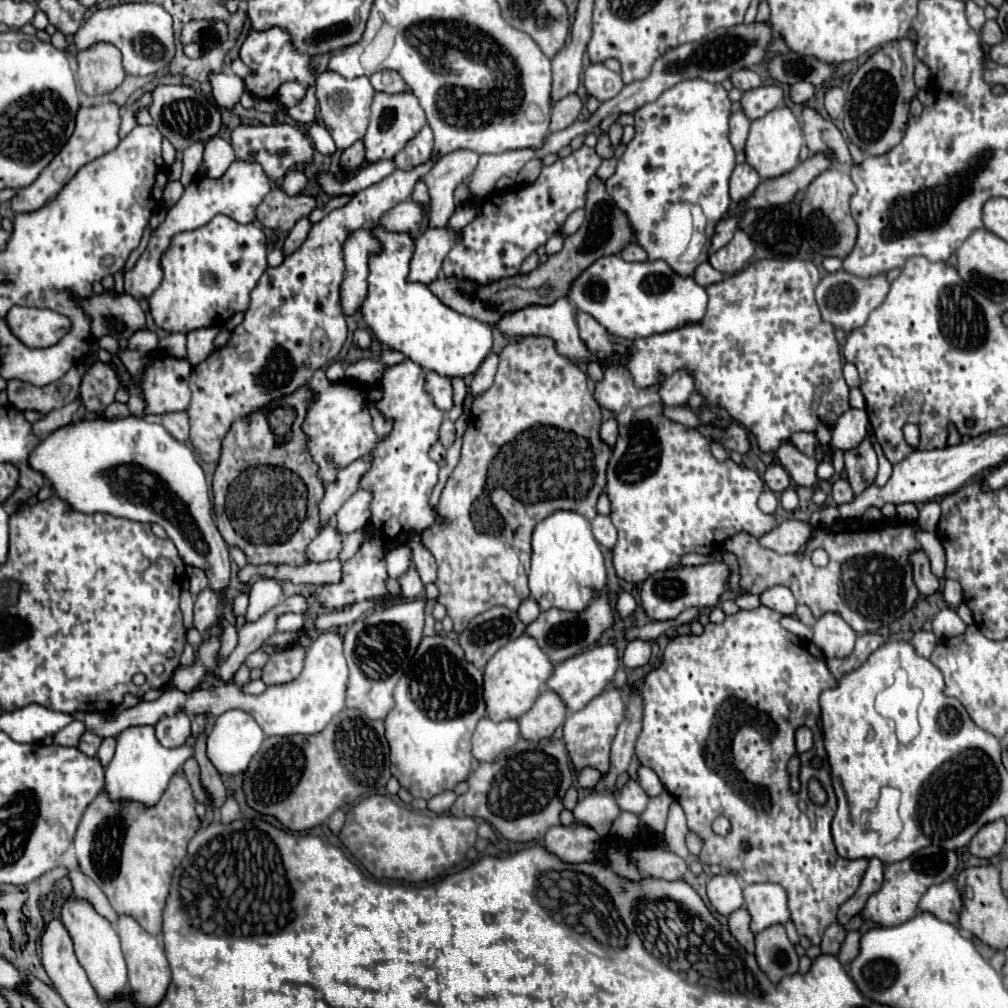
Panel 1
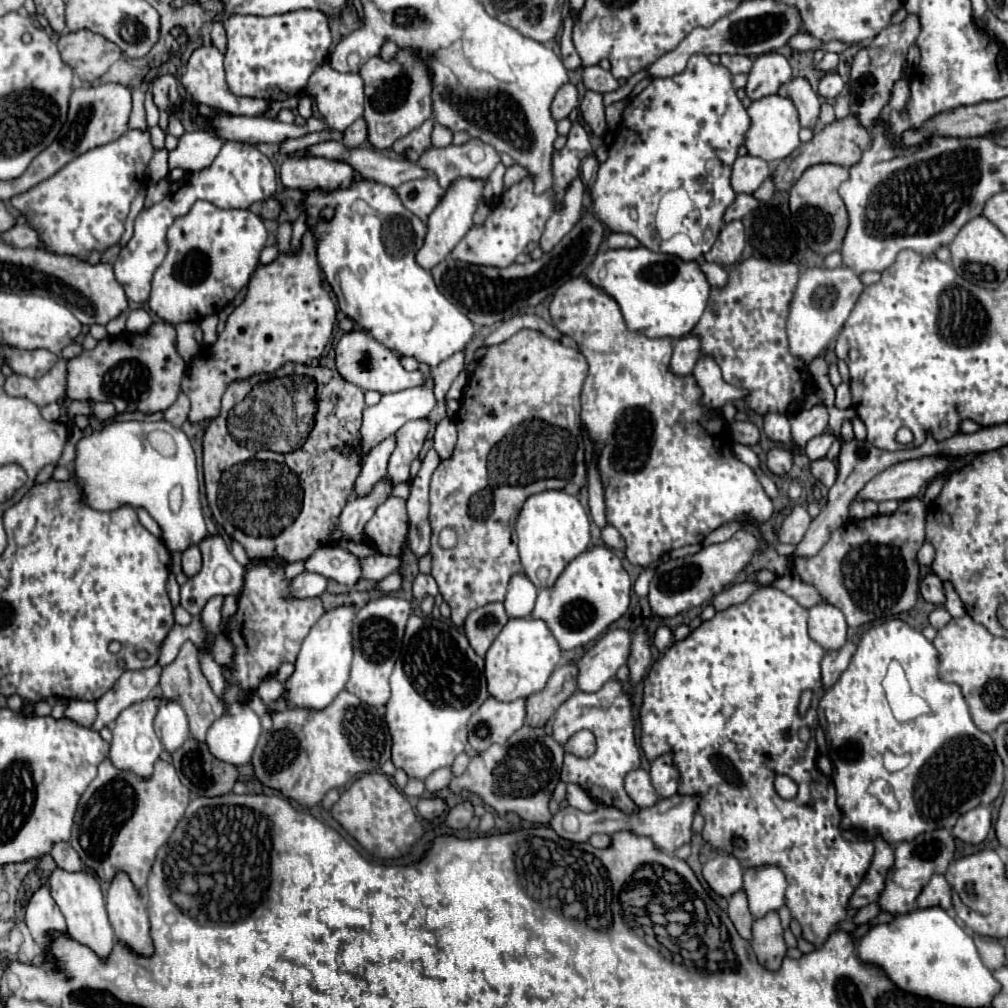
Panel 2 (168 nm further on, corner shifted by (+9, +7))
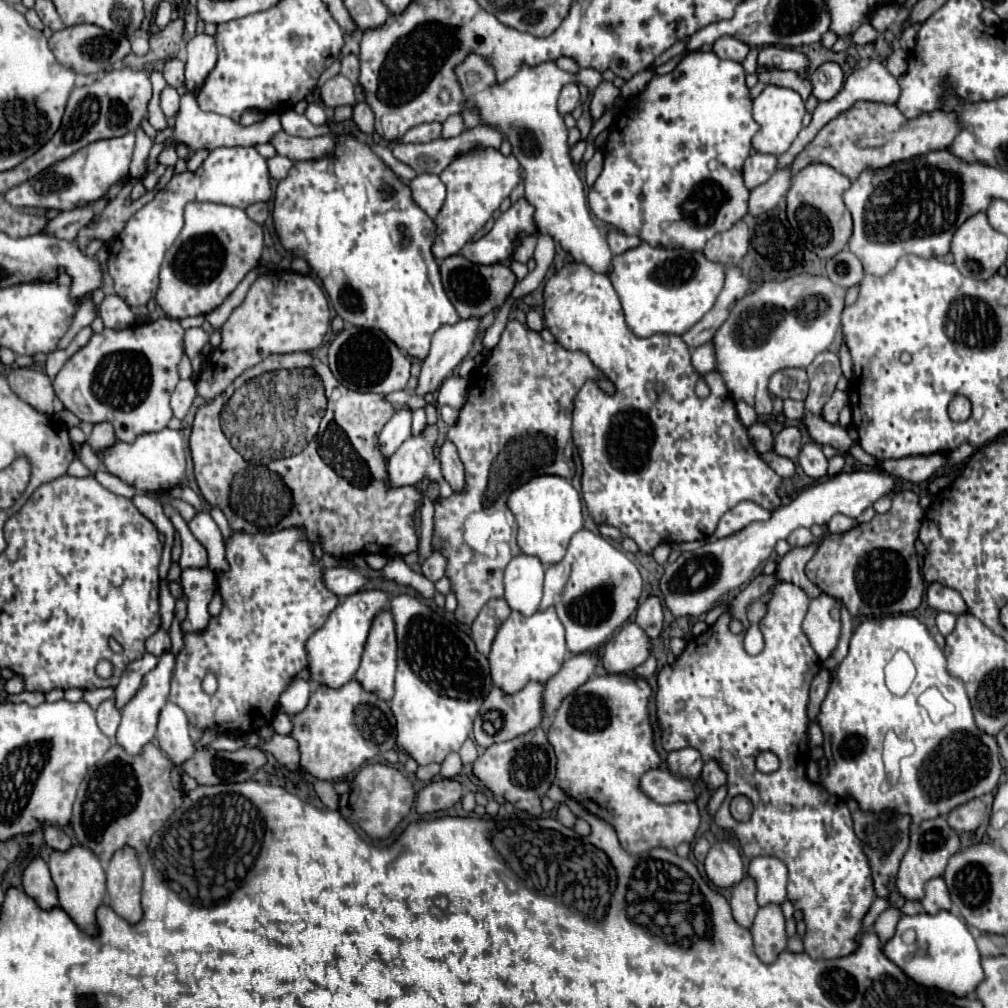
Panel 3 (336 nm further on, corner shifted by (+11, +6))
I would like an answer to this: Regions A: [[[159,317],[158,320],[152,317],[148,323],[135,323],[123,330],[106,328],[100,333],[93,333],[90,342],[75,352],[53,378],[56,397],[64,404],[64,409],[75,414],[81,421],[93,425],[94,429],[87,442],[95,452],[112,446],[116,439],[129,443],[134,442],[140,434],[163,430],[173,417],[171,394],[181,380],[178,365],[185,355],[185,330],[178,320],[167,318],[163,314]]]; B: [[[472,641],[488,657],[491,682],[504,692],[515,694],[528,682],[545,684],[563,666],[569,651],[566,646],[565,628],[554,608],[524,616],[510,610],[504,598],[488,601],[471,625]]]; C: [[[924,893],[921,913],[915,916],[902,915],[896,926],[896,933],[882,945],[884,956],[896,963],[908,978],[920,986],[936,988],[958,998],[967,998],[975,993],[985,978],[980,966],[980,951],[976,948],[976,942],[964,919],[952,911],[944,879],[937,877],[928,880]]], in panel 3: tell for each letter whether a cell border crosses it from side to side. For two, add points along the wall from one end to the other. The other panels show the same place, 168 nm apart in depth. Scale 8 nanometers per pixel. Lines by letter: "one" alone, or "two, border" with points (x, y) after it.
A: two, border (92, 424), (106, 420), (113, 427), (116, 438)
B: two, border (512, 611), (495, 633), (488, 655)
C: two, border (922, 910), (930, 914), (935, 914), (940, 909), (951, 911)

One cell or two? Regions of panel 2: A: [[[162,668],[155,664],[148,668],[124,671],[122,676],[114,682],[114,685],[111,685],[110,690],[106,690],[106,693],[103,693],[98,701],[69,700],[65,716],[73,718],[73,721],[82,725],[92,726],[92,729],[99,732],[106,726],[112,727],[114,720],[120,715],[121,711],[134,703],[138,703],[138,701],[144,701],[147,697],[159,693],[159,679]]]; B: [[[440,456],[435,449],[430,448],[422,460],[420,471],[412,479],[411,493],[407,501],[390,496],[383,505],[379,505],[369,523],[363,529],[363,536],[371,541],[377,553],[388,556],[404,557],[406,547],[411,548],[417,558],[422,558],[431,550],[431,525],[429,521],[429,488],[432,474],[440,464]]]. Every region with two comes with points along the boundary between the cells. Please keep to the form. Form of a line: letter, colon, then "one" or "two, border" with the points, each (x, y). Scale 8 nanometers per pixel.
A: two, border (95, 701), (96, 718), (90, 725)
B: two, border (407, 501), (408, 524), (407, 546)

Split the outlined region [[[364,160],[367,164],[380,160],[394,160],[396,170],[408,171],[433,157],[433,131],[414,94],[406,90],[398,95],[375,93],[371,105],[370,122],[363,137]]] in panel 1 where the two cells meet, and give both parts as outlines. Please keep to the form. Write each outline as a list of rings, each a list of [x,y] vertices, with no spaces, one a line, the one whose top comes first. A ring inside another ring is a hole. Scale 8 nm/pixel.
[[[406,90],[398,95],[375,93],[371,105],[370,122],[363,137],[365,163],[373,164],[379,163],[380,160],[392,160],[425,125],[427,120],[424,110],[410,91]]]
[[[429,125],[423,126],[420,132],[411,138],[405,147],[392,158],[396,170],[408,171],[420,164],[427,163],[433,157],[434,137]]]

